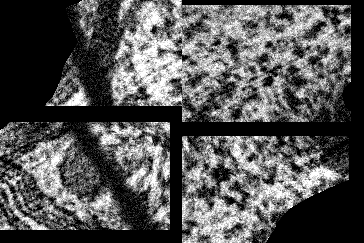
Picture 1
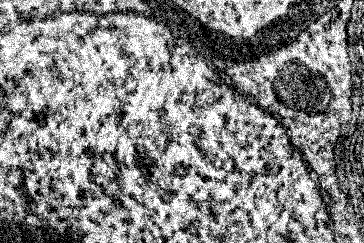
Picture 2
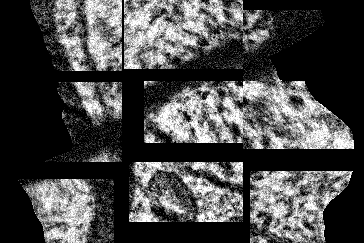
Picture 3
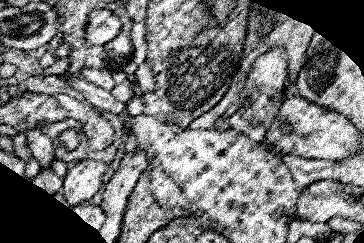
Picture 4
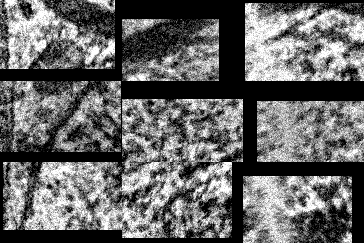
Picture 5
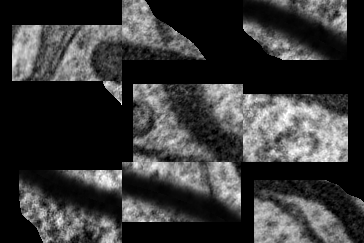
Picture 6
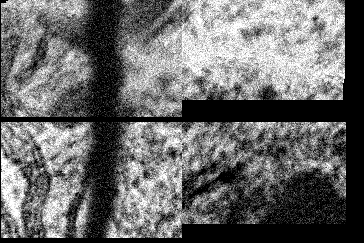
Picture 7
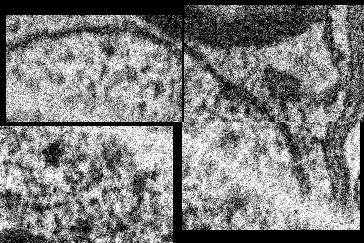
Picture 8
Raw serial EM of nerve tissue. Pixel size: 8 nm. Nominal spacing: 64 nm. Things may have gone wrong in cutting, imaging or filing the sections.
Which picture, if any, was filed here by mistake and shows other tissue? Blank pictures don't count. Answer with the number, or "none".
4

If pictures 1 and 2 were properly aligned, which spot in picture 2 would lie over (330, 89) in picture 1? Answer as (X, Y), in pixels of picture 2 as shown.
(26, 217)

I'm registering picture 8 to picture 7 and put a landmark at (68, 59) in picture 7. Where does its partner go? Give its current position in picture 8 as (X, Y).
(301, 46)

